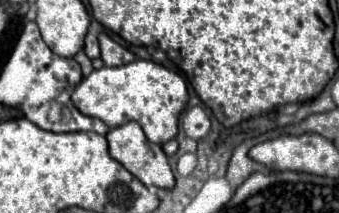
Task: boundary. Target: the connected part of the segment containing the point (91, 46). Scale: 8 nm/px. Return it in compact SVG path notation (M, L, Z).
M87 33L85 37L85 45L83 45L83 51L89 59L95 59L99 57L99 43L97 43L97 33Z

